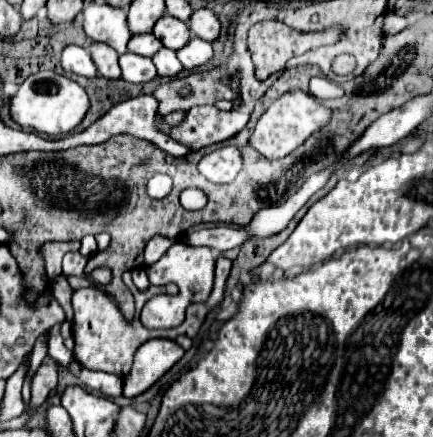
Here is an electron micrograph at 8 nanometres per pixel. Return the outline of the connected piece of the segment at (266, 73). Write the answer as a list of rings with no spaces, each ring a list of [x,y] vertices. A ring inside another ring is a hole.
[[[275,20],[259,22],[249,30],[249,52],[259,80],[281,72],[289,58],[323,44],[327,42],[319,38],[319,32],[299,32]]]

